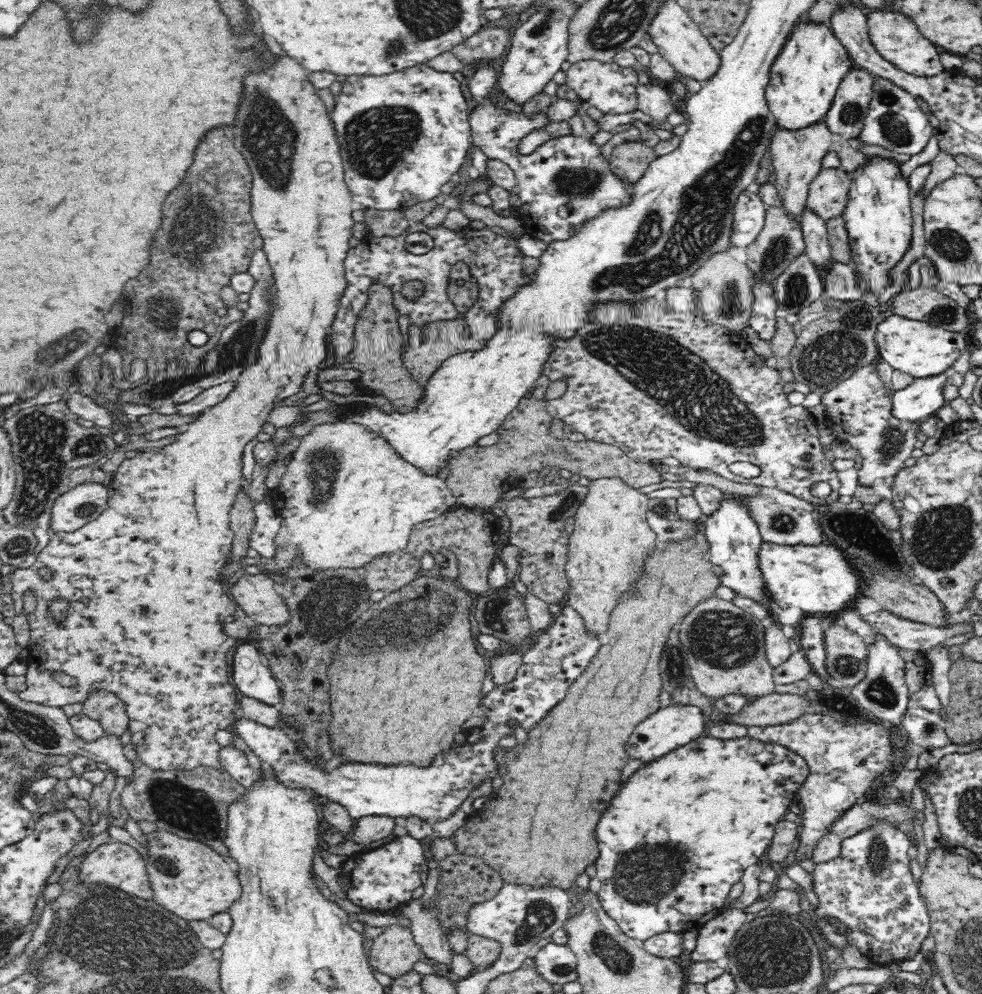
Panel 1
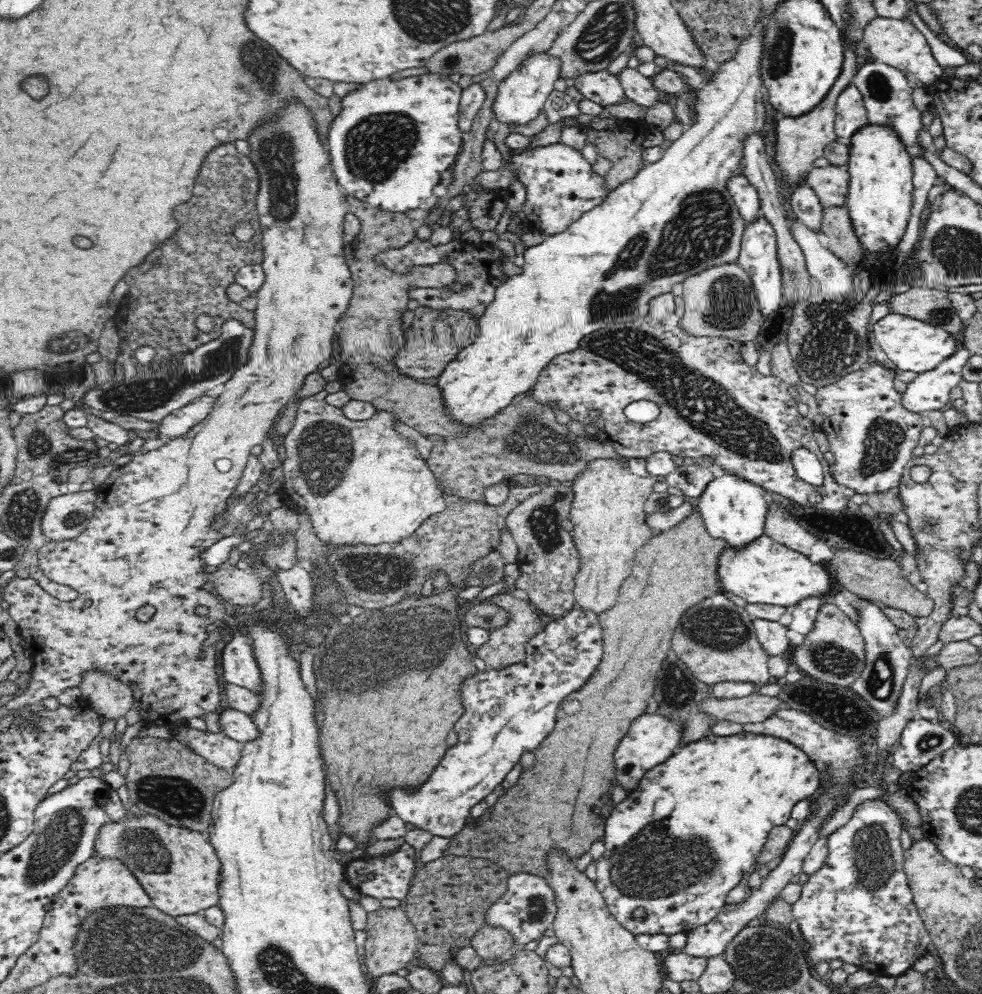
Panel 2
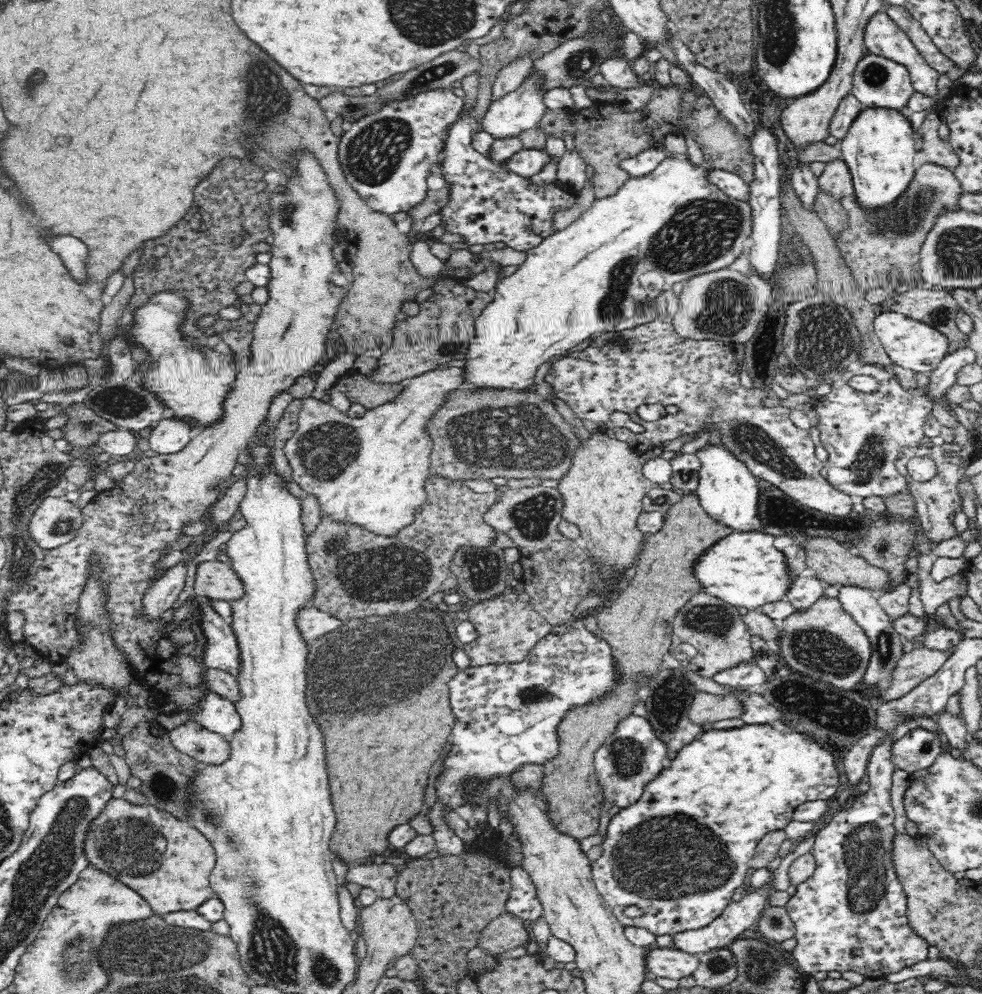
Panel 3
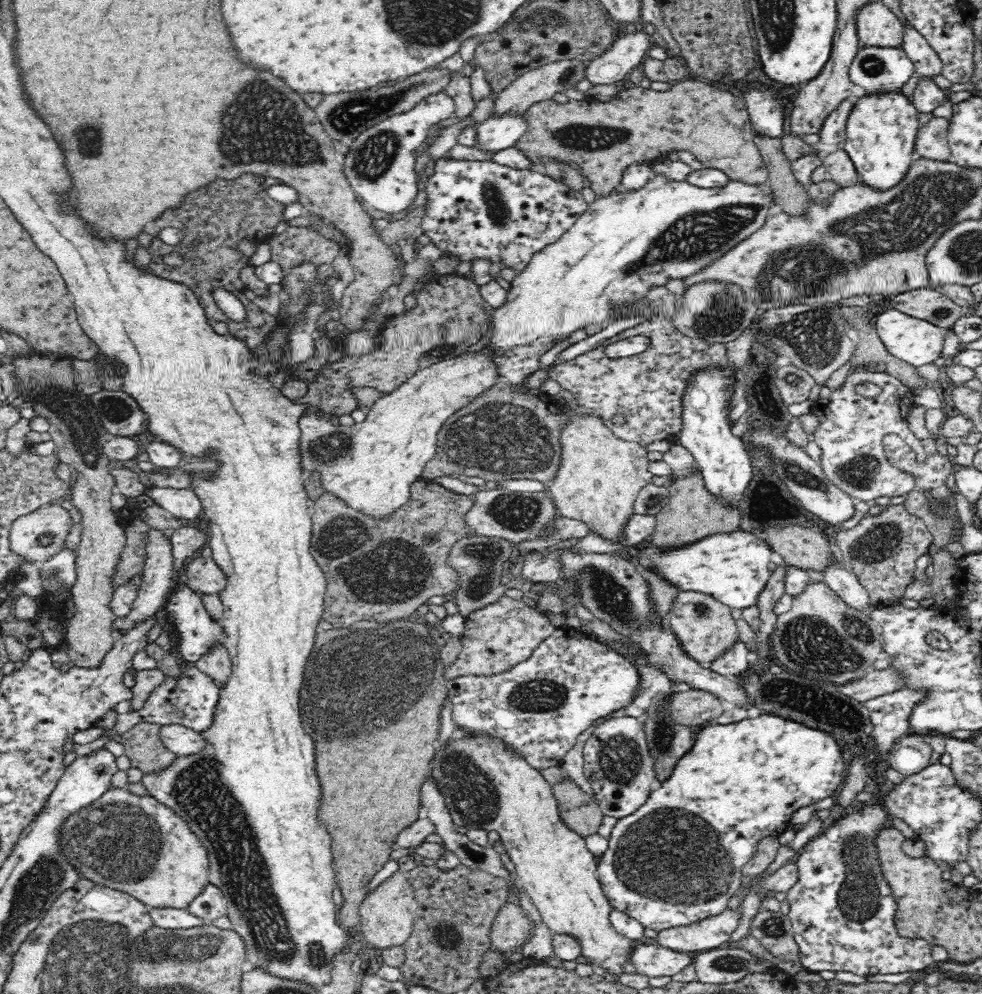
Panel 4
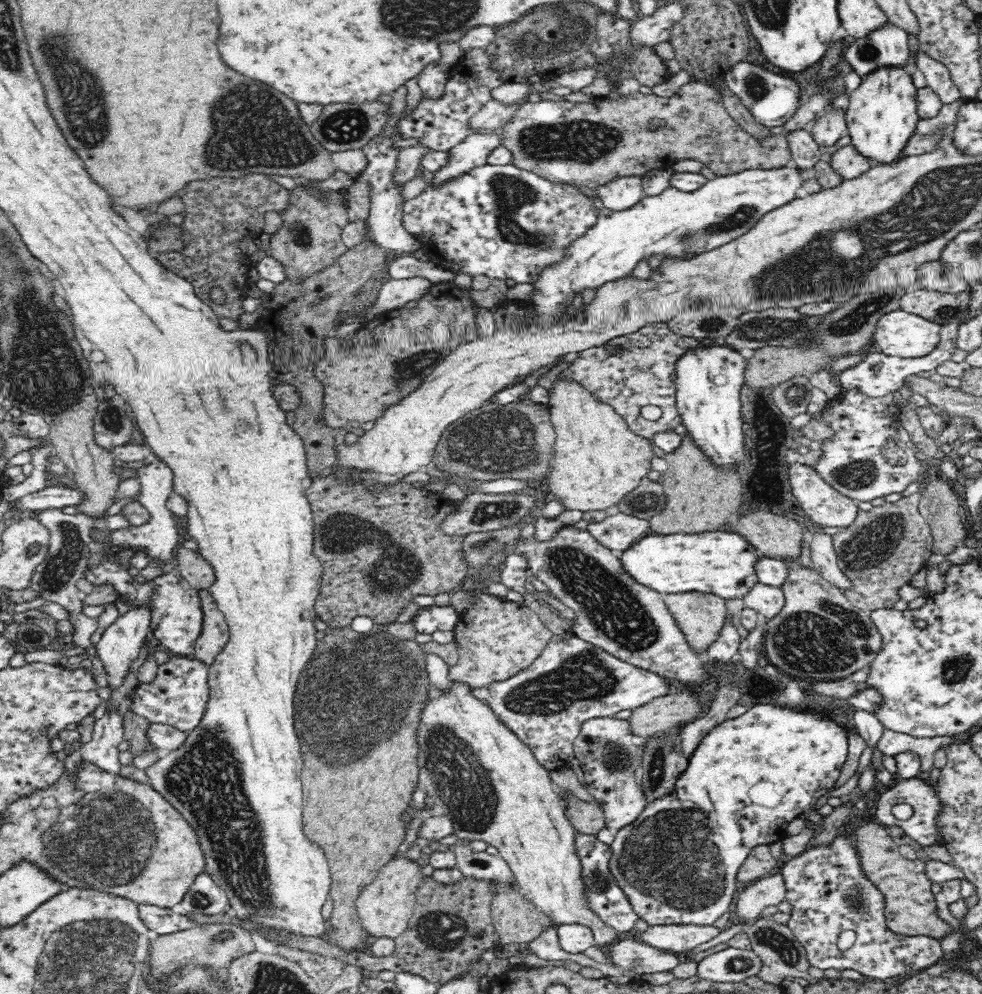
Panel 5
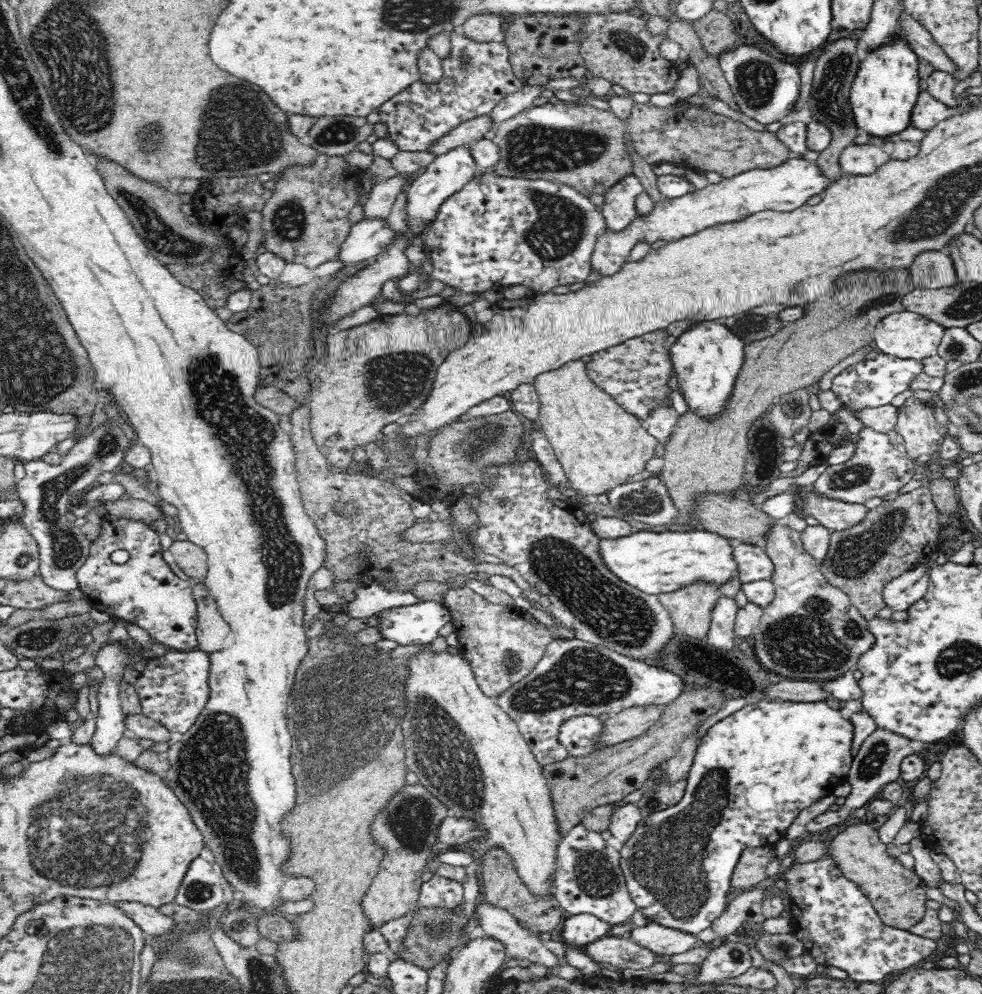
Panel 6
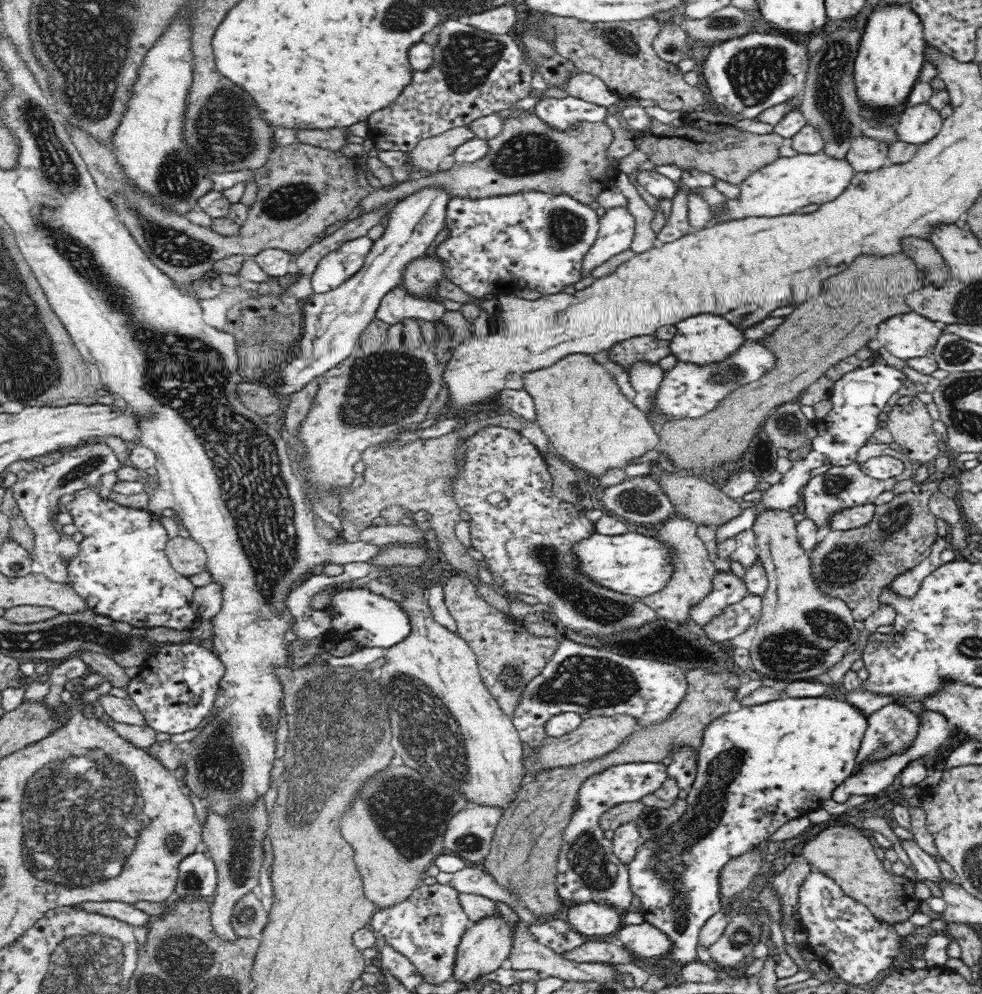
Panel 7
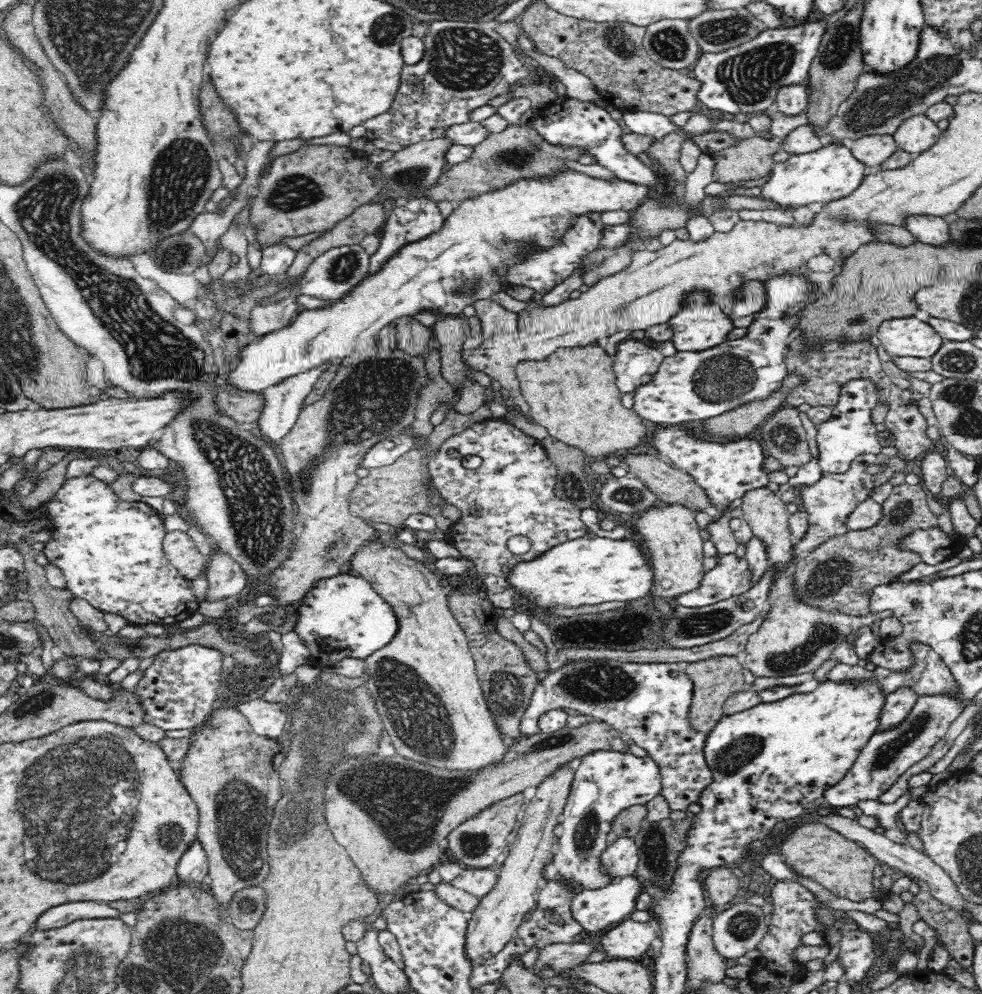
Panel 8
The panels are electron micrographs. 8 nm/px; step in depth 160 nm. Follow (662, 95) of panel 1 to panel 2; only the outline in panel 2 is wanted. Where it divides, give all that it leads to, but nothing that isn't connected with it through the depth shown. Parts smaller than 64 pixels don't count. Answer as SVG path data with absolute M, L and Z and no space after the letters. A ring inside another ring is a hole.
M633 65L627 66L618 74L627 98L642 108L654 108L662 98L660 92L653 85L650 77L646 77L633 69Z

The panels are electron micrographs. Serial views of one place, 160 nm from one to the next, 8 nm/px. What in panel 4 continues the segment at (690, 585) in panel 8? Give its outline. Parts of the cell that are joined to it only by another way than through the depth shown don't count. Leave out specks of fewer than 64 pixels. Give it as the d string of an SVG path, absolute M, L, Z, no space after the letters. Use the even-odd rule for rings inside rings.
M683 590L665 620L669 630L675 634L682 653L702 666L708 667L717 662L739 640L737 620L732 617L730 607L709 594Z

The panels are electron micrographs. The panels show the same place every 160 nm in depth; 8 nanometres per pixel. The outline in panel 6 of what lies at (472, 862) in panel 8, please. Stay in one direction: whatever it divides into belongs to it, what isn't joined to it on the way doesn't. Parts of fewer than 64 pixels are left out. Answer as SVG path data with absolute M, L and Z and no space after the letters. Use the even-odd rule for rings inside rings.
M446 815L439 822L436 836L438 841L446 843L450 848L468 850L468 846L464 848L463 844L472 837L480 837L480 830L473 822Z

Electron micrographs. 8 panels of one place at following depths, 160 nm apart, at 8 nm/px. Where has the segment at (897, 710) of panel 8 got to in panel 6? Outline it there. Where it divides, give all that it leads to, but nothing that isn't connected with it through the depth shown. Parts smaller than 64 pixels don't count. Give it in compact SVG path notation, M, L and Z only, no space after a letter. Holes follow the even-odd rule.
M878 727L866 742L860 746L858 756L851 762L851 767L846 778L846 781L851 786L851 790L850 794L846 796L844 806L840 806L836 811L825 811L811 820L805 826L805 833L818 832L819 830L828 828L828 826L844 822L856 809L863 807L867 803L869 804L872 798L876 797L878 792L881 792L884 785L896 781L900 774L902 759L913 753L913 748L911 748L909 742L910 740L906 738L889 733Z

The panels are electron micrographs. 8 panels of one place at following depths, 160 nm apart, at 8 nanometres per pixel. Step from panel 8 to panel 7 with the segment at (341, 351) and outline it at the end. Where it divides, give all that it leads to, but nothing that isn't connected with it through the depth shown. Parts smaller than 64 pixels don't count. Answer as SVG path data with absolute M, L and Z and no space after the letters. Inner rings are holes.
M426 254L406 268L406 276L401 286L404 286L410 295L433 298L435 297L435 284L440 279L445 279L441 271L442 267L436 254L432 254L432 257Z

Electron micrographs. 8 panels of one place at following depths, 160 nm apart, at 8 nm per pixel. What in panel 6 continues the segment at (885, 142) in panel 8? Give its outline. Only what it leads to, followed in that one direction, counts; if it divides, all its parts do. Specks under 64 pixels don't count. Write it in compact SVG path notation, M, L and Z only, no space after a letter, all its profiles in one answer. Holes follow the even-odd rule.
M852 144L841 152L839 163L843 175L860 177L873 174L880 165L888 162L888 159L890 155L878 144Z

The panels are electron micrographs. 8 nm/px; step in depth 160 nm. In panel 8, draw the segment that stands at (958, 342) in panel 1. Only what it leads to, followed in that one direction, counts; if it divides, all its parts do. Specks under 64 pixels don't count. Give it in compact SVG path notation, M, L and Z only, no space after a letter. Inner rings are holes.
M921 315L882 322L875 335L893 358L931 358L944 341Z

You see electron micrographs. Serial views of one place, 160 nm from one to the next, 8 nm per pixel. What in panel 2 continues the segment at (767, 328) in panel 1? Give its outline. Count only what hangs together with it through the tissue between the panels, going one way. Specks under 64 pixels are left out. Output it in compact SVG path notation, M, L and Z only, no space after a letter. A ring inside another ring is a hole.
M761 216L761 218L746 228L743 232L741 243L741 252L739 253L740 266L749 274L753 289L755 290L756 302L760 307L760 315L763 319L768 319L776 310L780 308L783 298L783 286L778 262L778 244L776 235L770 223Z

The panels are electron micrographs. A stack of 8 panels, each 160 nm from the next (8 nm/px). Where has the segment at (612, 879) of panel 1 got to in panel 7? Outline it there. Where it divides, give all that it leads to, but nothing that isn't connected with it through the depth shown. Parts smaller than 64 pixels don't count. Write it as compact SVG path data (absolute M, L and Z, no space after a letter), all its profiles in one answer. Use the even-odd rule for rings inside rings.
M817 697L817 698L784 698L777 699L773 702L758 704L754 706L743 706L738 711L721 714L713 722L706 726L703 733L703 740L696 748L696 776L691 784L690 792L686 796L688 804L684 814L680 815L671 825L665 827L658 835L653 835L648 839L640 840L639 847L636 849L636 854L627 862L629 870L629 883L632 892L638 896L641 911L646 921L663 930L665 934L675 943L675 954L670 958L664 958L661 962L664 968L664 974L669 976L677 975L680 967L692 961L698 960L696 957L696 947L699 945L699 937L704 924L708 922L708 918L712 918L718 911L723 910L725 900L720 894L720 872L724 866L731 861L732 858L740 856L748 852L760 842L766 842L780 826L788 824L794 818L809 815L813 810L821 809L826 800L832 799L834 790L839 788L842 782L851 777L854 772L855 758L860 746L860 741L868 728L868 720L858 712L854 707L837 699Z

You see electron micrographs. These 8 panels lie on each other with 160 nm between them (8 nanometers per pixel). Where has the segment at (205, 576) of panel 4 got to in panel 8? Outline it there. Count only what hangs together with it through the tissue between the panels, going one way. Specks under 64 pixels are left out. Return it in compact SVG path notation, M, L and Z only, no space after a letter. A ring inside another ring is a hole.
M180 530L168 532L163 540L163 551L170 564L189 581L205 573L208 558L198 551L188 533Z

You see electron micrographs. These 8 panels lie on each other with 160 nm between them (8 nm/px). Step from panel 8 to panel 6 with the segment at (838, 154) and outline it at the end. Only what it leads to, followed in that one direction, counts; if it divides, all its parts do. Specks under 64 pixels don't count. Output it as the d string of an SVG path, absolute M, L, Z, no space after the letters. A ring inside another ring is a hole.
M791 158L782 166L768 169L752 169L732 178L722 178L718 184L707 184L704 188L678 198L663 196L654 204L649 214L637 215L623 229L606 226L596 238L590 254L590 270L603 277L619 273L629 261L632 250L641 243L654 244L658 240L670 243L685 237L692 237L700 231L731 225L764 210L792 211L813 196L822 195L831 181L826 179L814 162L802 158Z

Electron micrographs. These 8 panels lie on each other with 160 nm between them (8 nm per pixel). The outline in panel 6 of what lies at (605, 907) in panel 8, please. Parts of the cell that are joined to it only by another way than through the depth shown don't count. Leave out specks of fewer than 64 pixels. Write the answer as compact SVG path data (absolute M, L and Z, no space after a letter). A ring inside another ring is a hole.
M590 914L568 915L562 926L565 946L584 948L607 936L610 925Z

